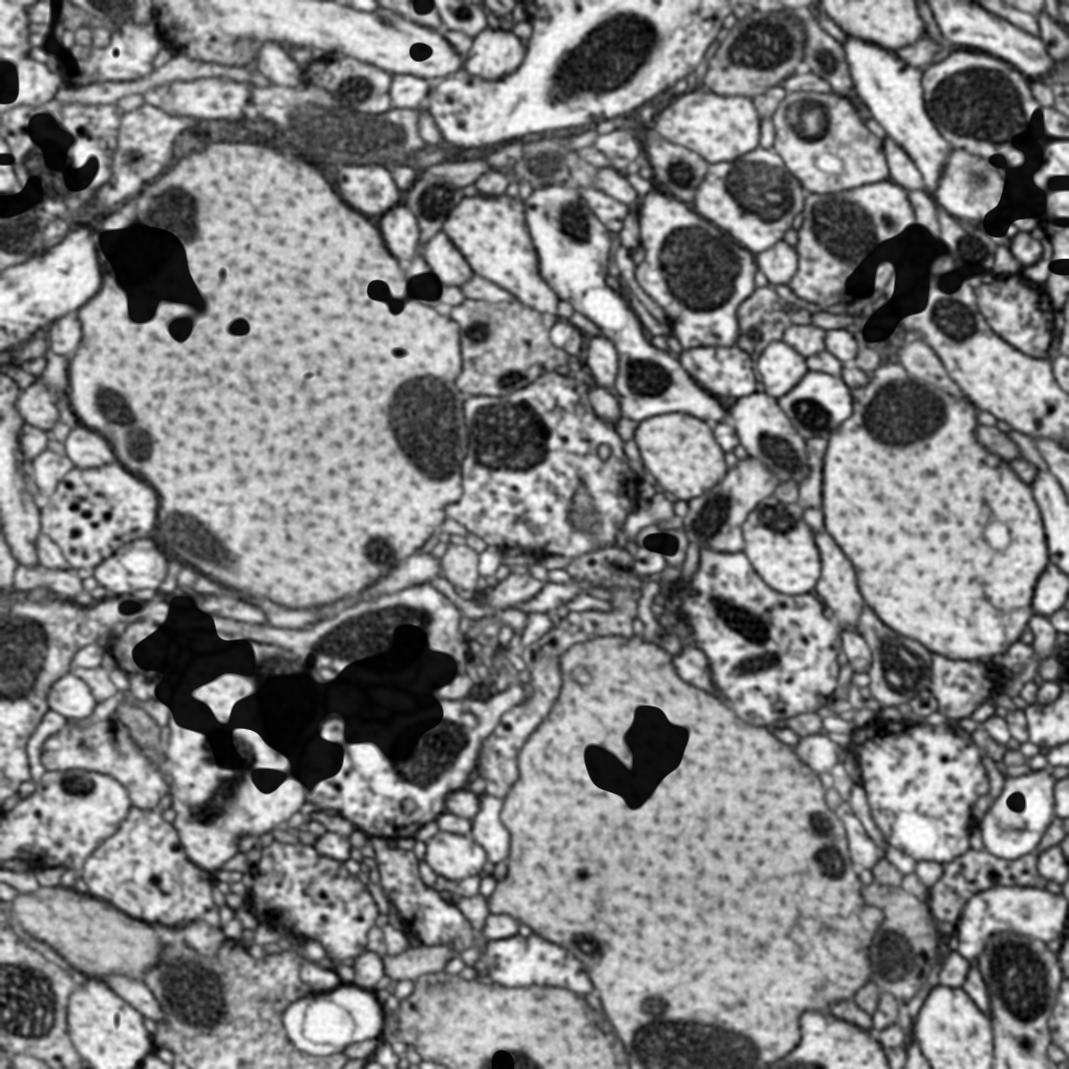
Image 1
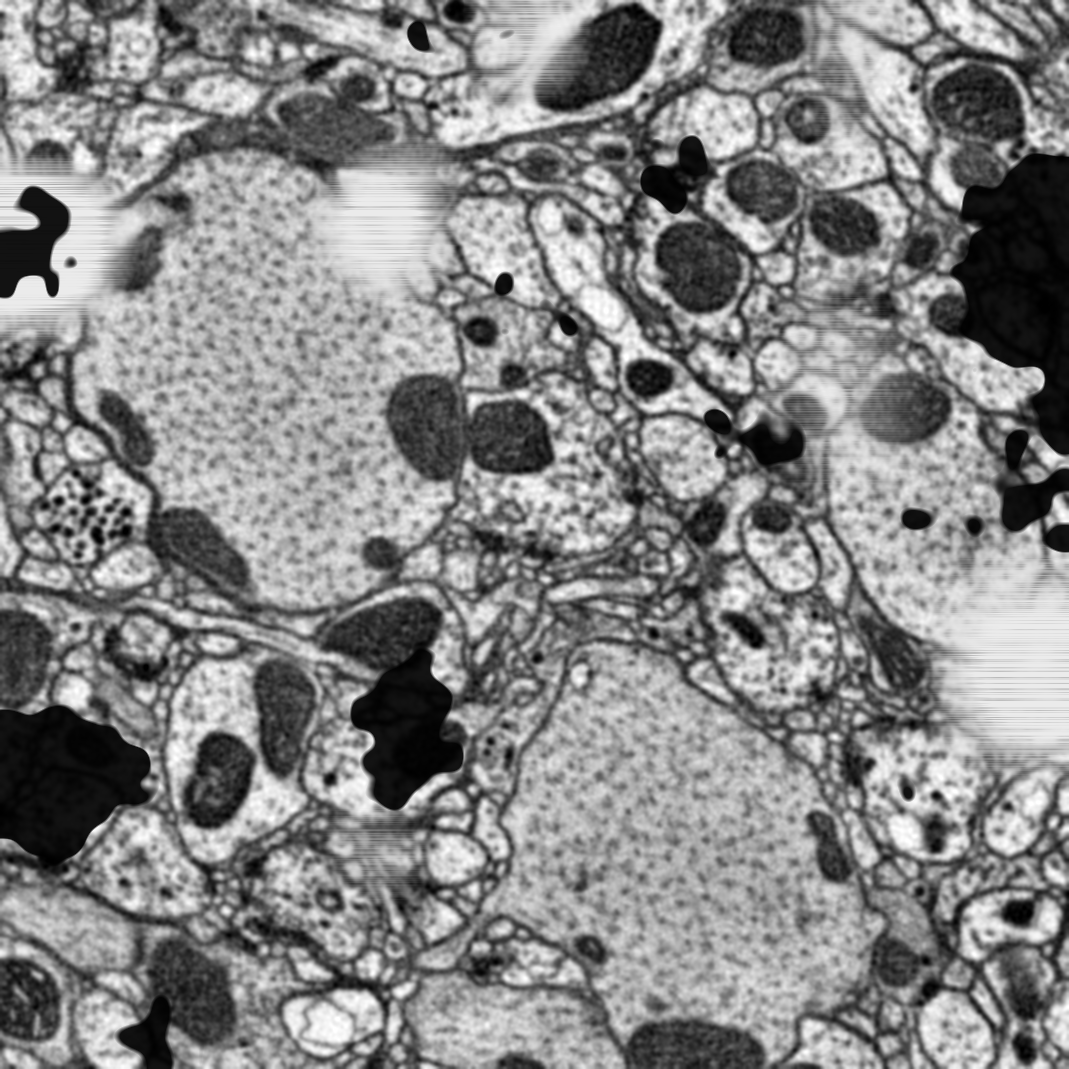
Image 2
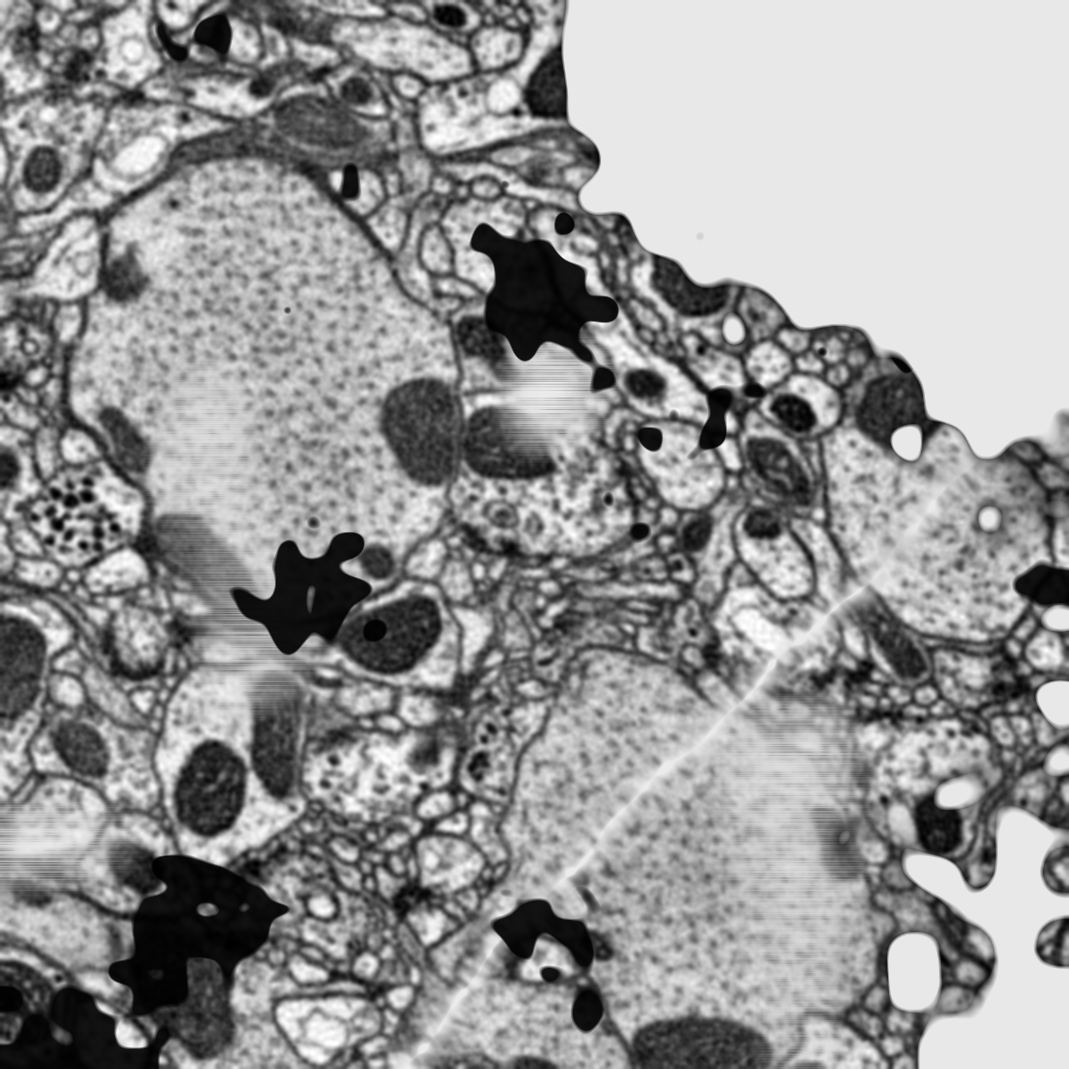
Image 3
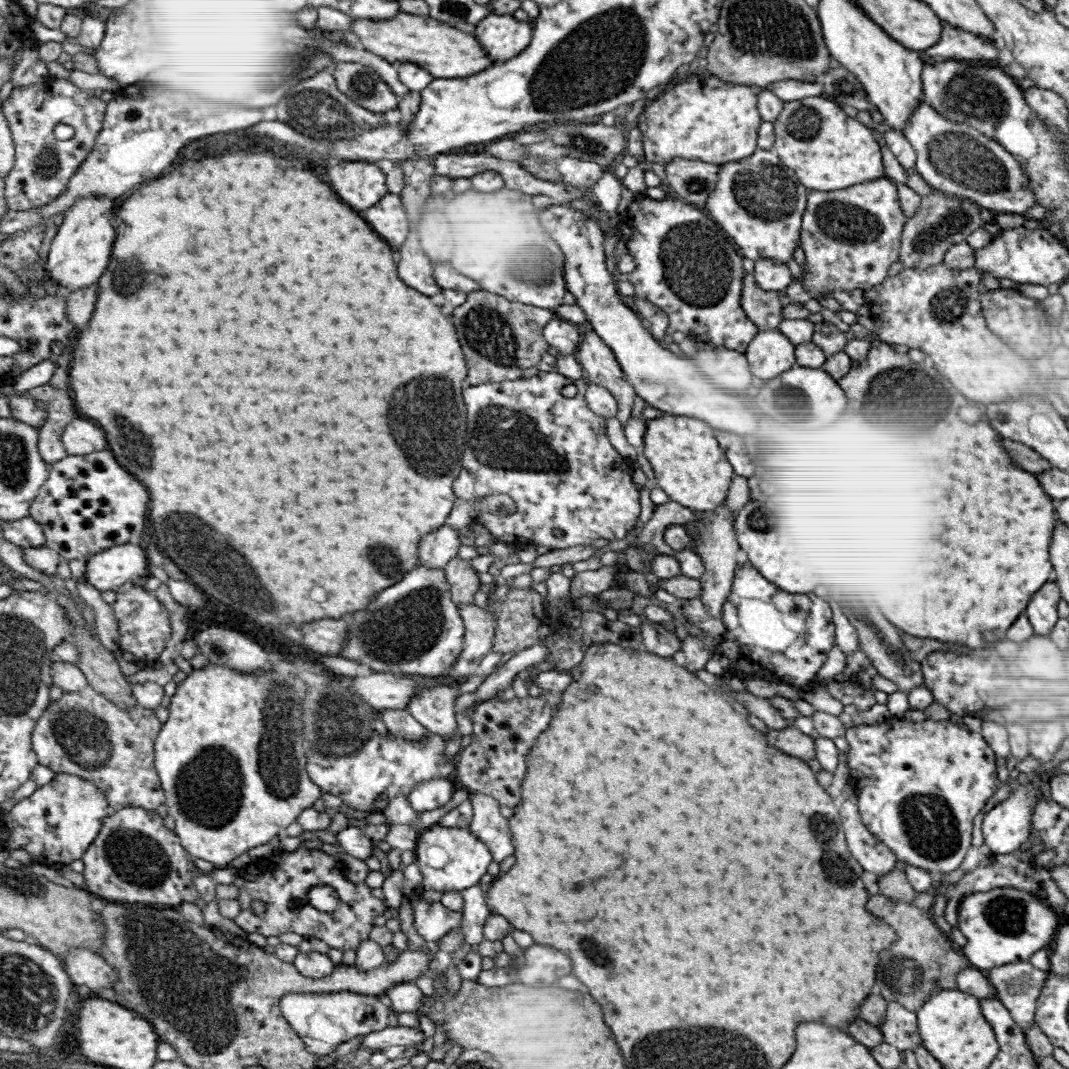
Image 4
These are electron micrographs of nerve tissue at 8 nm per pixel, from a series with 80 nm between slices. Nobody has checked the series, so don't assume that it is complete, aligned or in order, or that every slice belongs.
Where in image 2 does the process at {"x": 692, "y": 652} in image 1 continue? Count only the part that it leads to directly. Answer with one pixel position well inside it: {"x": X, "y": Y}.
{"x": 703, "y": 673}

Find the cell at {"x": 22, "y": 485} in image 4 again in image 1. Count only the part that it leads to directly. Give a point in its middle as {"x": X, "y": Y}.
{"x": 36, "y": 441}

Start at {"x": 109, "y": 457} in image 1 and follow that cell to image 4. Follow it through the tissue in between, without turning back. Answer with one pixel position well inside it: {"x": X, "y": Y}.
{"x": 83, "y": 438}

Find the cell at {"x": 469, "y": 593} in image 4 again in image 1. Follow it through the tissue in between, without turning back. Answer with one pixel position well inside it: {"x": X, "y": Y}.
{"x": 460, "y": 563}

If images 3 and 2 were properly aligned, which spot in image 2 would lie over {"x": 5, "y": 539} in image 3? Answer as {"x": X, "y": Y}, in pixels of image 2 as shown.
{"x": 10, "y": 534}

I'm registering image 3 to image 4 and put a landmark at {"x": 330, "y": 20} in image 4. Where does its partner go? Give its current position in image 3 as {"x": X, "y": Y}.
{"x": 325, "y": 25}

